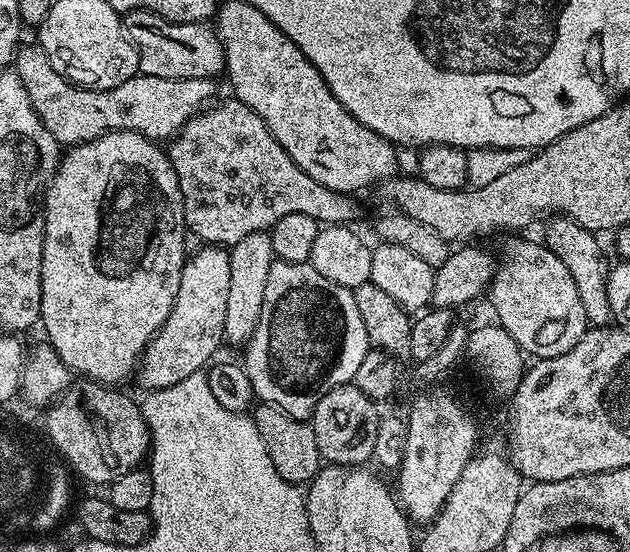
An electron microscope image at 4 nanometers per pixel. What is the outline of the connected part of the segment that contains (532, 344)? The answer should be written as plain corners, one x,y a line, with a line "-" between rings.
509,237
501,247
501,259
496,264
493,280
489,282
487,300
497,314
496,322
508,333
526,356
533,355
534,360
559,357
559,353
567,353
567,349
575,349
579,341
590,330
591,324
583,313
583,301
579,301
579,293
575,290
575,281
568,271
567,265
551,253
544,242
532,243
529,239

